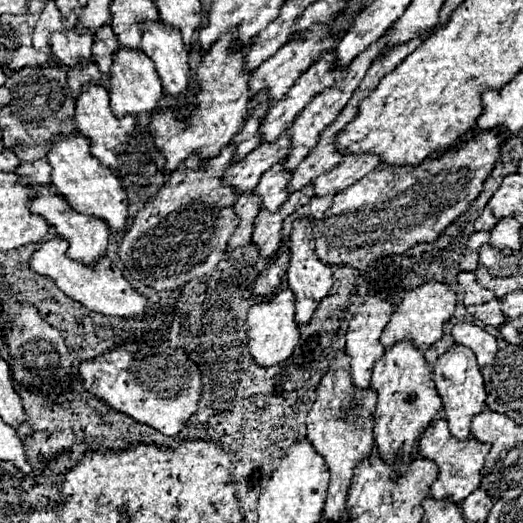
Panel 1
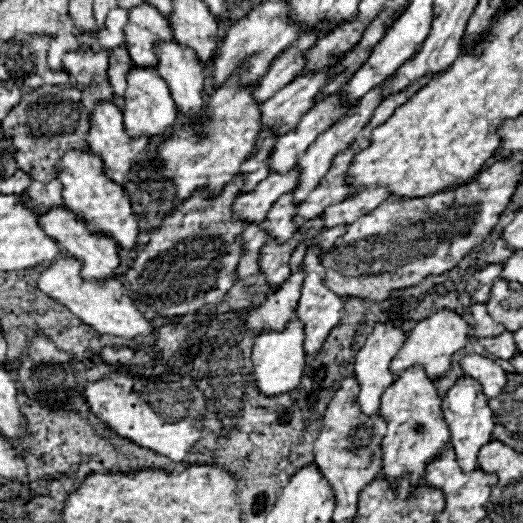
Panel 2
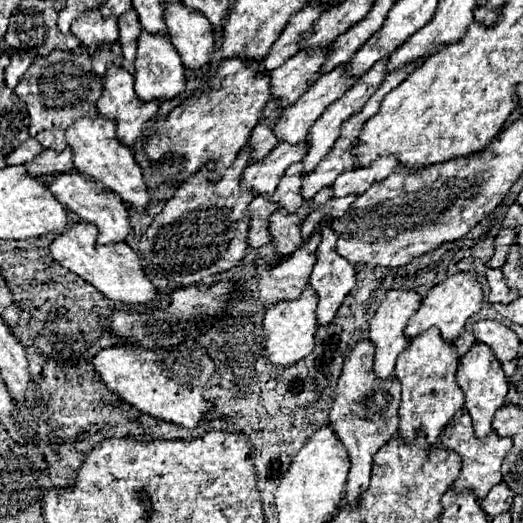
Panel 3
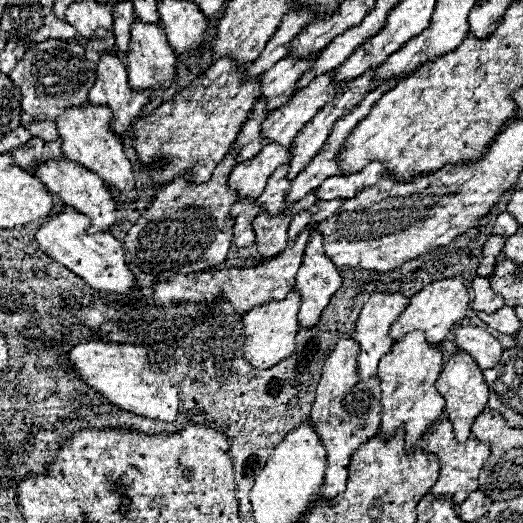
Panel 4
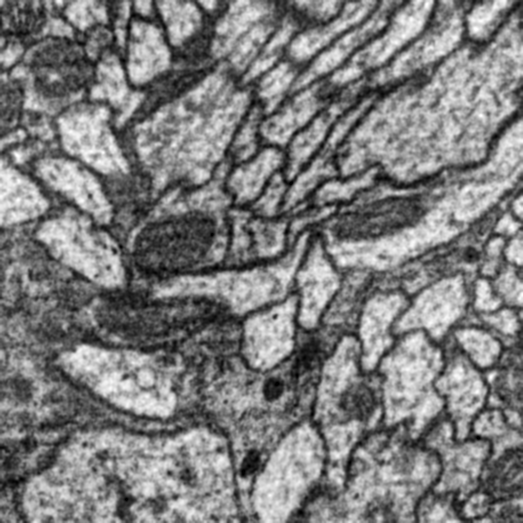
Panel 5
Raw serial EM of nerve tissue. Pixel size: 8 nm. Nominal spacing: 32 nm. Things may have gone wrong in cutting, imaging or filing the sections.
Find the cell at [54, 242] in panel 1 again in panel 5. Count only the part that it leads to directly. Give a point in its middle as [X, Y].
[96, 255]

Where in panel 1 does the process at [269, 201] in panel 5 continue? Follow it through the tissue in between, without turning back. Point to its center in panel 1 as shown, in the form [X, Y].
[273, 187]

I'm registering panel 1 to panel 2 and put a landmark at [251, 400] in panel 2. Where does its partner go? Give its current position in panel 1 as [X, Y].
[243, 374]

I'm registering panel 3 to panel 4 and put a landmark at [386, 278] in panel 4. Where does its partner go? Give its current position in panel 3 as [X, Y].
[401, 275]

